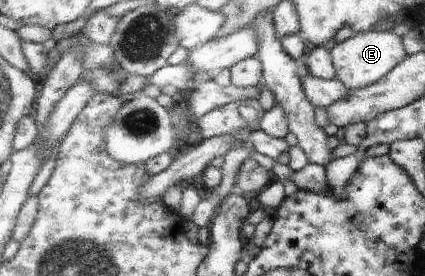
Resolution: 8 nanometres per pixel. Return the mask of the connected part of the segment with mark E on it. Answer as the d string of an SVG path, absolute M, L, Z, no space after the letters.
M398 30L359 32L335 44L330 51L336 68L336 77L351 90L367 88L378 83L408 57L406 45L403 44Z

